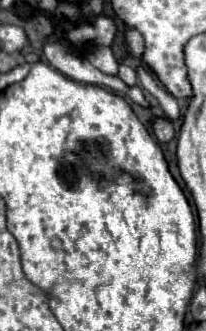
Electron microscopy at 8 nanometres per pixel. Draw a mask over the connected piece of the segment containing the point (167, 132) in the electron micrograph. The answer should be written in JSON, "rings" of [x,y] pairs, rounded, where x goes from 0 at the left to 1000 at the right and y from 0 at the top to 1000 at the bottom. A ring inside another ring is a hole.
{"rings":[[[752,356],[752,363],[743,363],[743,399],[752,399],[772,435],[820,429],[820,423],[840,417],[840,405],[850,405],[850,399],[840,399],[840,375],[830,375],[811,356]]]}

